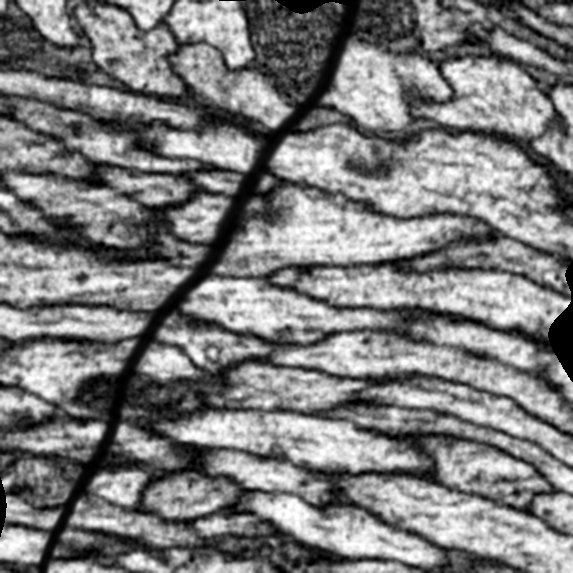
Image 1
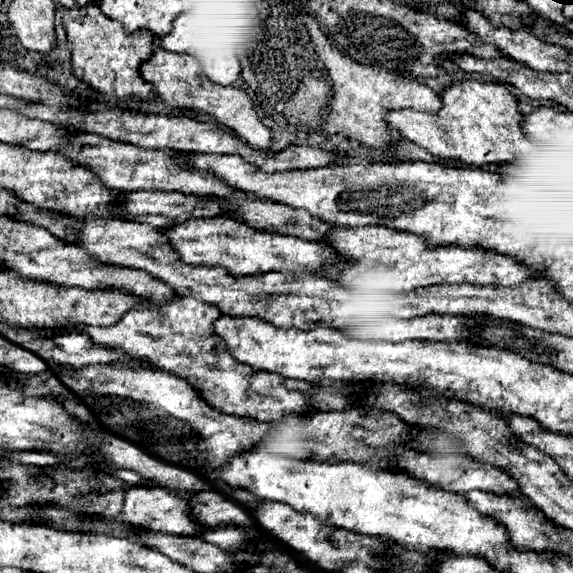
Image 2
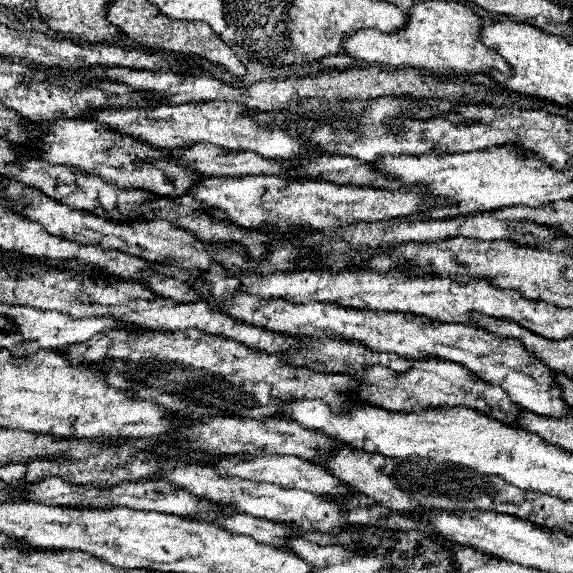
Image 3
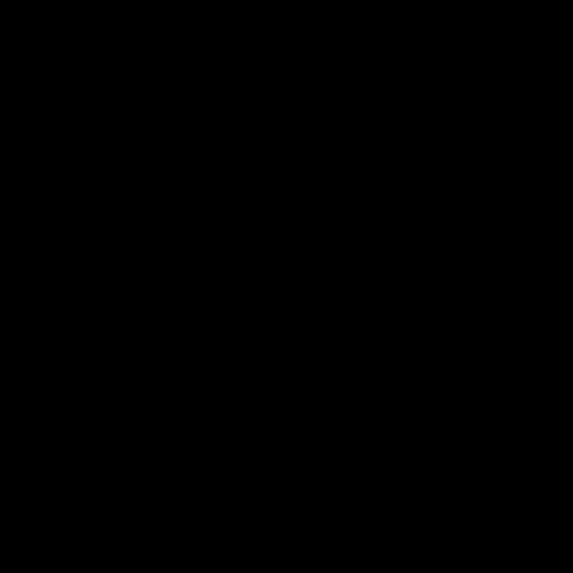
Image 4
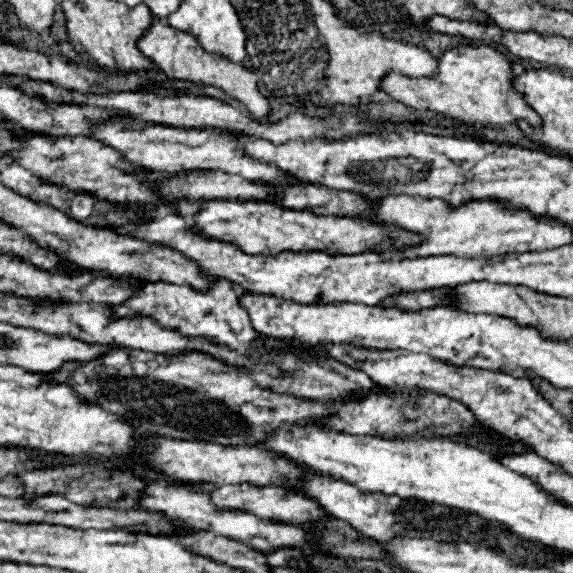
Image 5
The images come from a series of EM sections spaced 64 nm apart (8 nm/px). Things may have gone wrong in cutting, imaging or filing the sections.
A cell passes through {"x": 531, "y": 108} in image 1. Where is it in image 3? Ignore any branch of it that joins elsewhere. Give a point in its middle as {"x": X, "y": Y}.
{"x": 442, "y": 37}

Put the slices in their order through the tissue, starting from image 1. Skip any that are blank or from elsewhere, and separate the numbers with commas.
1, 2, 5, 3

